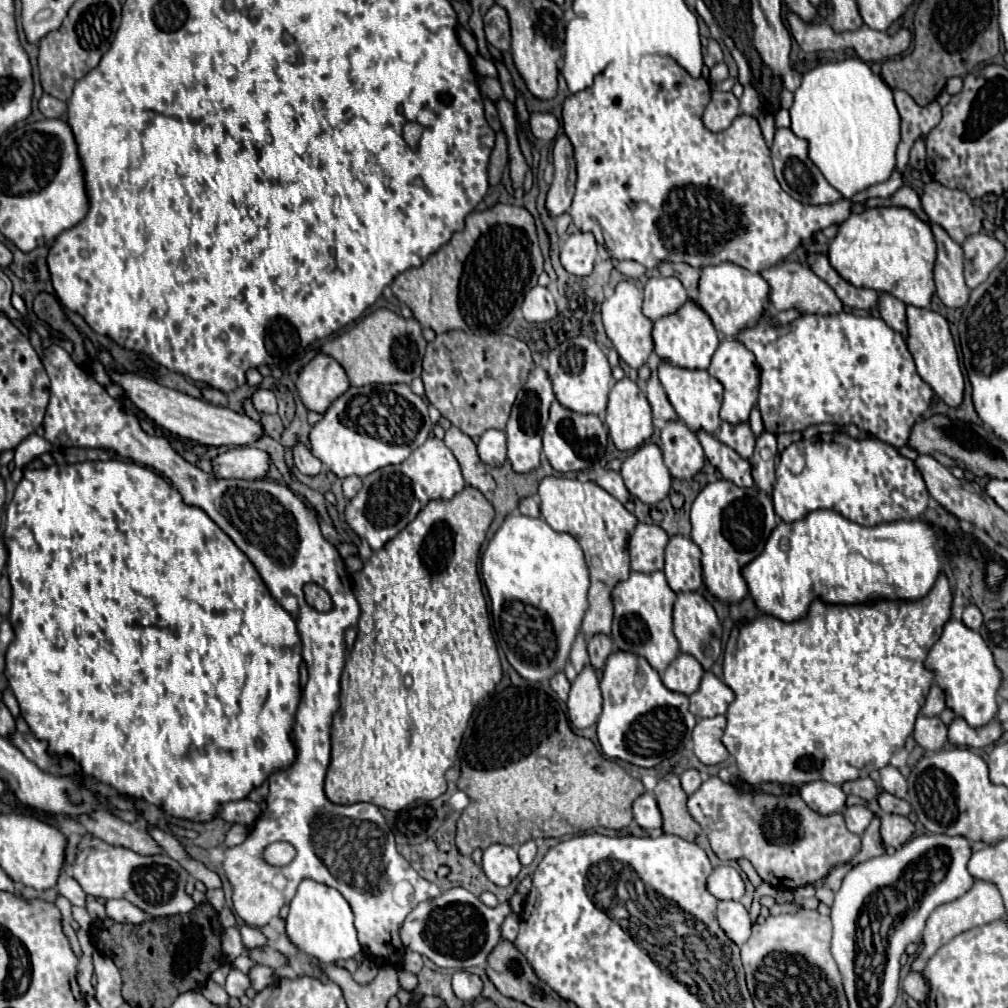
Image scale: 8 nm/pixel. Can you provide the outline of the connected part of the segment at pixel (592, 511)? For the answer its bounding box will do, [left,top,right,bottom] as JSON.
[540,477,638,637]

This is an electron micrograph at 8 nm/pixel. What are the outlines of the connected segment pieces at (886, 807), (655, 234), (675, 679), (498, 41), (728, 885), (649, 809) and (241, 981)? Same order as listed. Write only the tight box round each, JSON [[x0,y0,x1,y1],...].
[[876,791,910,815],[562,55,852,273],[662,653,704,695],[484,5,510,51],[708,865,744,901],[634,793,662,829],[226,967,250,997]]

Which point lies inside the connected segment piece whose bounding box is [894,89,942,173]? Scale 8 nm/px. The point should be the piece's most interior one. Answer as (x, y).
(916, 120)

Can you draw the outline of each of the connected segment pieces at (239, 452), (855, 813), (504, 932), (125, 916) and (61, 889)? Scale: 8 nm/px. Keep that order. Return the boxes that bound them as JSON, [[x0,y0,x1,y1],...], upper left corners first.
[[212,447,270,479],[844,805,874,835],[500,913,518,941],[106,899,146,923],[56,871,86,907]]

